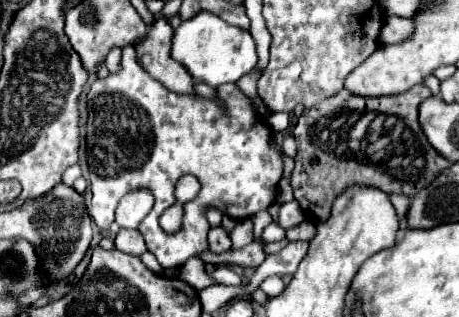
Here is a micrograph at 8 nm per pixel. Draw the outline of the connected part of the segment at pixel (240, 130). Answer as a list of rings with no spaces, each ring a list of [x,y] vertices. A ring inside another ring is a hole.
[[[125,47],[125,49],[123,49],[121,63],[119,63],[119,71],[111,73],[111,75],[105,77],[105,79],[95,79],[95,81],[91,83],[89,93],[87,93],[87,165],[89,165],[89,179],[91,179],[91,181],[89,181],[89,183],[91,183],[89,187],[91,187],[91,193],[93,193],[93,197],[91,197],[91,201],[89,201],[89,207],[87,207],[89,217],[93,217],[93,221],[97,223],[97,227],[105,231],[105,229],[109,229],[109,225],[113,223],[115,207],[117,207],[119,199],[121,199],[127,191],[137,189],[137,187],[147,187],[147,189],[151,189],[153,195],[155,195],[155,205],[153,205],[153,209],[149,211],[149,215],[141,221],[141,235],[143,235],[143,239],[145,239],[145,243],[147,243],[147,249],[157,257],[157,261],[159,261],[165,269],[181,267],[189,257],[208,250],[208,243],[201,242],[201,236],[206,237],[209,231],[209,223],[207,223],[207,217],[205,217],[205,213],[207,213],[209,207],[219,209],[223,215],[227,215],[227,217],[231,217],[231,219],[247,219],[247,217],[253,217],[253,215],[259,213],[259,211],[265,211],[265,209],[267,209],[271,203],[275,203],[275,199],[277,199],[277,185],[279,185],[281,173],[283,173],[283,159],[281,159],[279,151],[277,151],[275,145],[273,145],[273,135],[271,135],[273,131],[271,131],[271,127],[267,125],[267,121],[263,121],[263,119],[251,109],[251,99],[249,99],[247,95],[243,95],[243,93],[237,89],[237,85],[221,85],[221,87],[217,87],[215,93],[217,93],[217,95],[215,95],[213,99],[205,99],[205,97],[191,95],[191,93],[179,95],[179,93],[167,91],[159,81],[155,81],[155,79],[137,63],[137,59],[135,59],[135,49],[131,49],[131,47]],[[187,173],[191,173],[191,175],[195,175],[195,177],[199,179],[201,191],[197,193],[195,199],[191,199],[191,201],[187,201],[187,203],[183,205],[183,225],[181,225],[179,231],[175,231],[175,233],[169,235],[169,233],[165,233],[165,231],[161,229],[159,217],[163,215],[163,211],[165,211],[167,207],[175,205],[175,201],[177,201],[177,199],[175,199],[175,183],[177,183],[179,177],[183,177],[183,175],[187,175]]]

